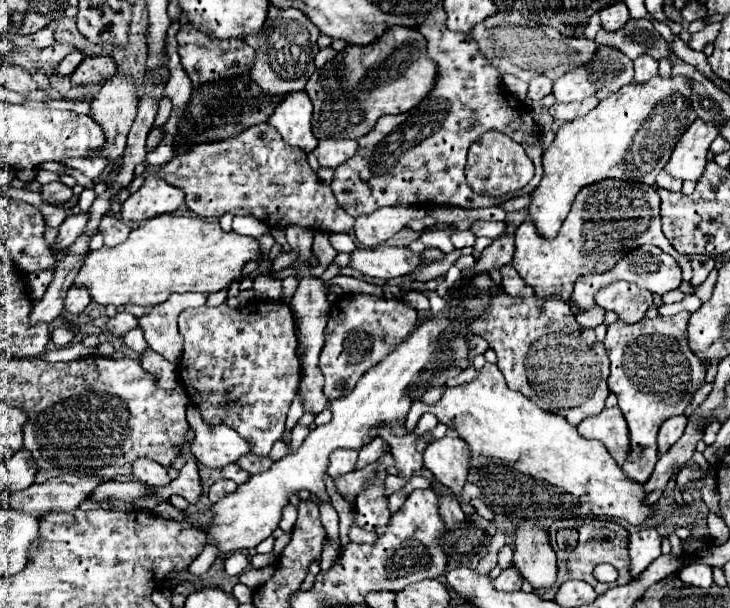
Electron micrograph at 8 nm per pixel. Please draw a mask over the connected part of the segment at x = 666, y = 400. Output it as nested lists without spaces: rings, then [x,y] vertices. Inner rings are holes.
[[[678,312],[676,316],[656,316],[654,320],[644,318],[636,324],[618,320],[608,326],[604,340],[610,358],[608,386],[618,396],[618,406],[632,436],[632,456],[628,456],[622,470],[640,484],[650,478],[658,460],[656,434],[662,420],[682,414],[706,378],[706,364],[688,344],[688,320],[690,312]]]

